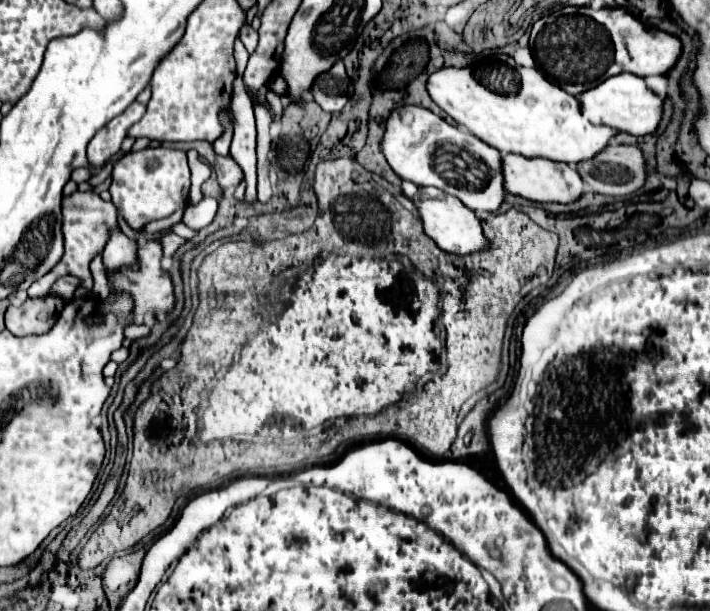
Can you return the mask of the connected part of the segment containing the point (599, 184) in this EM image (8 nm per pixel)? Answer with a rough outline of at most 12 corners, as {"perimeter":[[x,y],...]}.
{"perimeter":[[637,145],[577,163],[585,189],[621,197],[647,181]]}

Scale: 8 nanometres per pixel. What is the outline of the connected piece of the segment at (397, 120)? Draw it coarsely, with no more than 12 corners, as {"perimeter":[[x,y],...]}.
{"perimeter":[[417,105],[389,115],[401,179],[473,211],[509,195],[501,153]]}

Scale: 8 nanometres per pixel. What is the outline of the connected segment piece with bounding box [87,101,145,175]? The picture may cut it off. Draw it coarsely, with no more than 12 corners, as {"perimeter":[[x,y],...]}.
{"perimeter":[[135,101],[87,145],[95,175],[119,151],[127,129],[145,113]]}

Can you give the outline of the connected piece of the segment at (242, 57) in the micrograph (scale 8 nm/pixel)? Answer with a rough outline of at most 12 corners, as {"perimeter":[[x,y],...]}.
{"perimeter":[[239,36],[234,43],[238,77],[242,77],[249,53]]}

